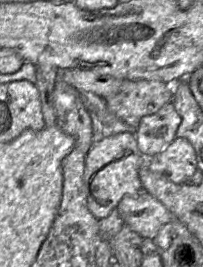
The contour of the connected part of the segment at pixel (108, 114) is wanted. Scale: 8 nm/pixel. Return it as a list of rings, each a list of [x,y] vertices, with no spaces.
[[[79,90],[83,104],[92,121],[93,141],[99,141],[122,132],[136,132],[136,128],[123,122],[108,108],[106,100],[89,91]]]

